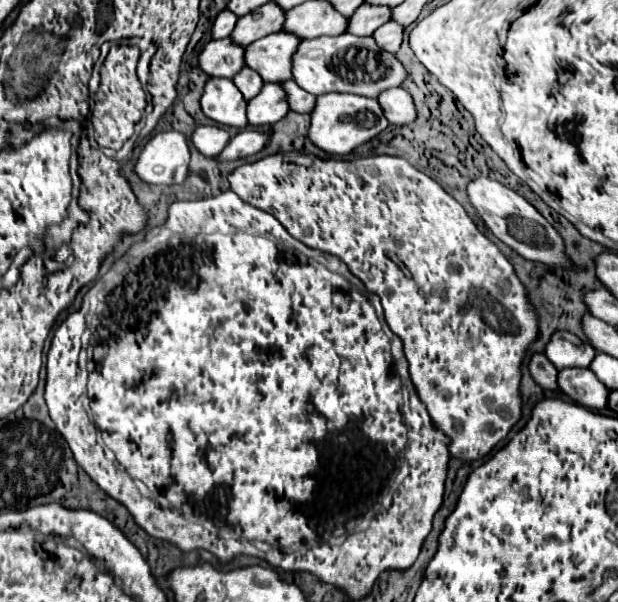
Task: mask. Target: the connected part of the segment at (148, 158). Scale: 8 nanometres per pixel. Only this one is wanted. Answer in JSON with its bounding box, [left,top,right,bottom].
[136,130,190,184]

